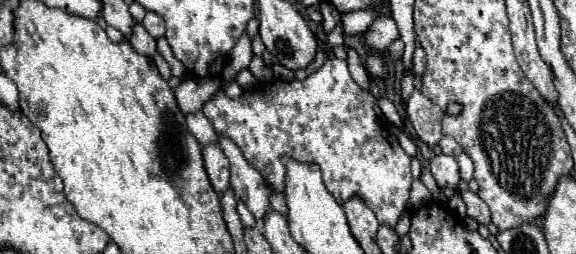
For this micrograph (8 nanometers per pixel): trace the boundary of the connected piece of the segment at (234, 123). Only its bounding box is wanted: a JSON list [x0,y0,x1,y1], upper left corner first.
[202,59,412,227]

